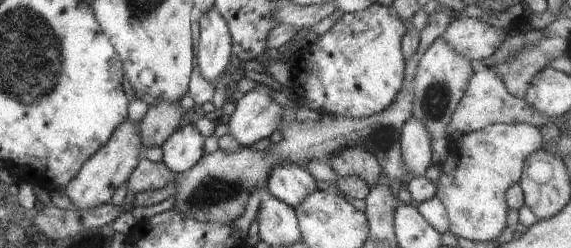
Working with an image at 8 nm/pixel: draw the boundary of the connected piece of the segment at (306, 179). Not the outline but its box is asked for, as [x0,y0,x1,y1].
[266,162,316,207]

